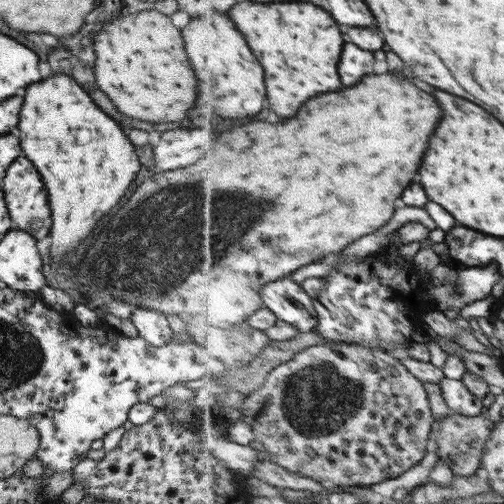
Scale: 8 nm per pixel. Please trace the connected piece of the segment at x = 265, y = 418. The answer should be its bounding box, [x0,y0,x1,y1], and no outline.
[240,341,437,487]

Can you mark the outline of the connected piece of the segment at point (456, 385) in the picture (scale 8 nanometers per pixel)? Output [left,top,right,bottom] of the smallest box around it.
[440,377,483,417]

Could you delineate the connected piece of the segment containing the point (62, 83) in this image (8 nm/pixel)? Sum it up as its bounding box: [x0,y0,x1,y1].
[15,76,141,264]

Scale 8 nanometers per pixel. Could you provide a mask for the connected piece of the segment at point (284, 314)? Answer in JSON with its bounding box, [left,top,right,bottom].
[262,277,318,332]

